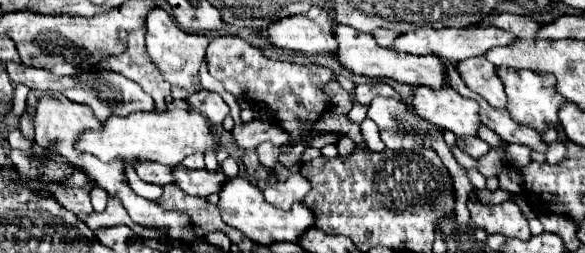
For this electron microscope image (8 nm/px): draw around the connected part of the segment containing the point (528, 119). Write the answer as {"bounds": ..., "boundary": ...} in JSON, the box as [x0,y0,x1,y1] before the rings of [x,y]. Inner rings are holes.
{"bounds":[497,68,567,132],"boundary":[[[497,68],[497,76],[501,78],[503,86],[505,86],[505,92],[507,92],[507,110],[511,114],[511,118],[519,124],[525,124],[537,132],[543,132],[547,128],[555,128],[559,124],[559,118],[557,118],[557,112],[559,108],[567,102],[555,88],[553,88],[553,82],[549,80],[543,80],[541,76],[529,72],[529,70],[511,70],[511,68]]]}

